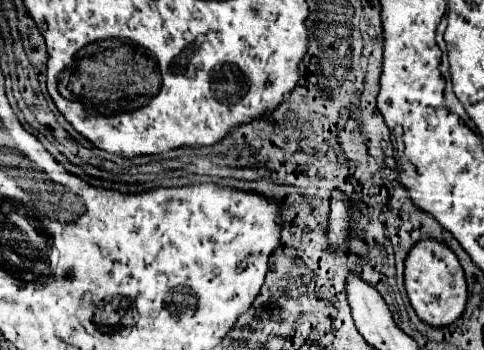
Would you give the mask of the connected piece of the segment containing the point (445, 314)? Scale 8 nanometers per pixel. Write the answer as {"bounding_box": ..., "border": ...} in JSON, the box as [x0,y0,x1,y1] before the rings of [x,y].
{"bounding_box":[405,238,467,326],"border":[[[435,238],[419,240],[409,250],[405,258],[405,290],[417,316],[431,326],[451,324],[457,316],[461,316],[467,302],[465,272],[455,252],[445,242]]]}

